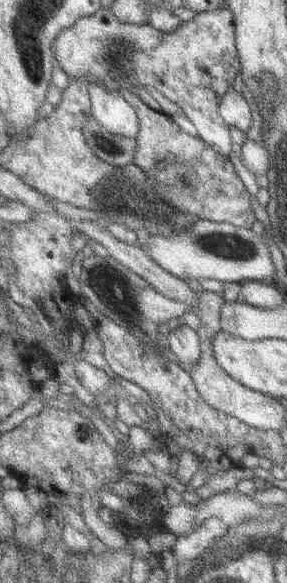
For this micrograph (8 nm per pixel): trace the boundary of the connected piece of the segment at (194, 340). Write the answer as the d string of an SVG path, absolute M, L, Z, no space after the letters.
M180 324L169 332L168 341L169 349L180 361L182 369L188 371L194 363L200 361L202 346L196 329Z

